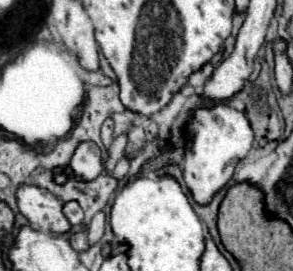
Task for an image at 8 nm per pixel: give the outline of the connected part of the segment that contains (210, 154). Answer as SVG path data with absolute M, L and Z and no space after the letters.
M214 105L210 109L198 109L190 123L192 145L184 155L184 181L198 205L208 205L212 197L232 179L234 167L244 159L252 147L252 129L244 113L230 105Z

